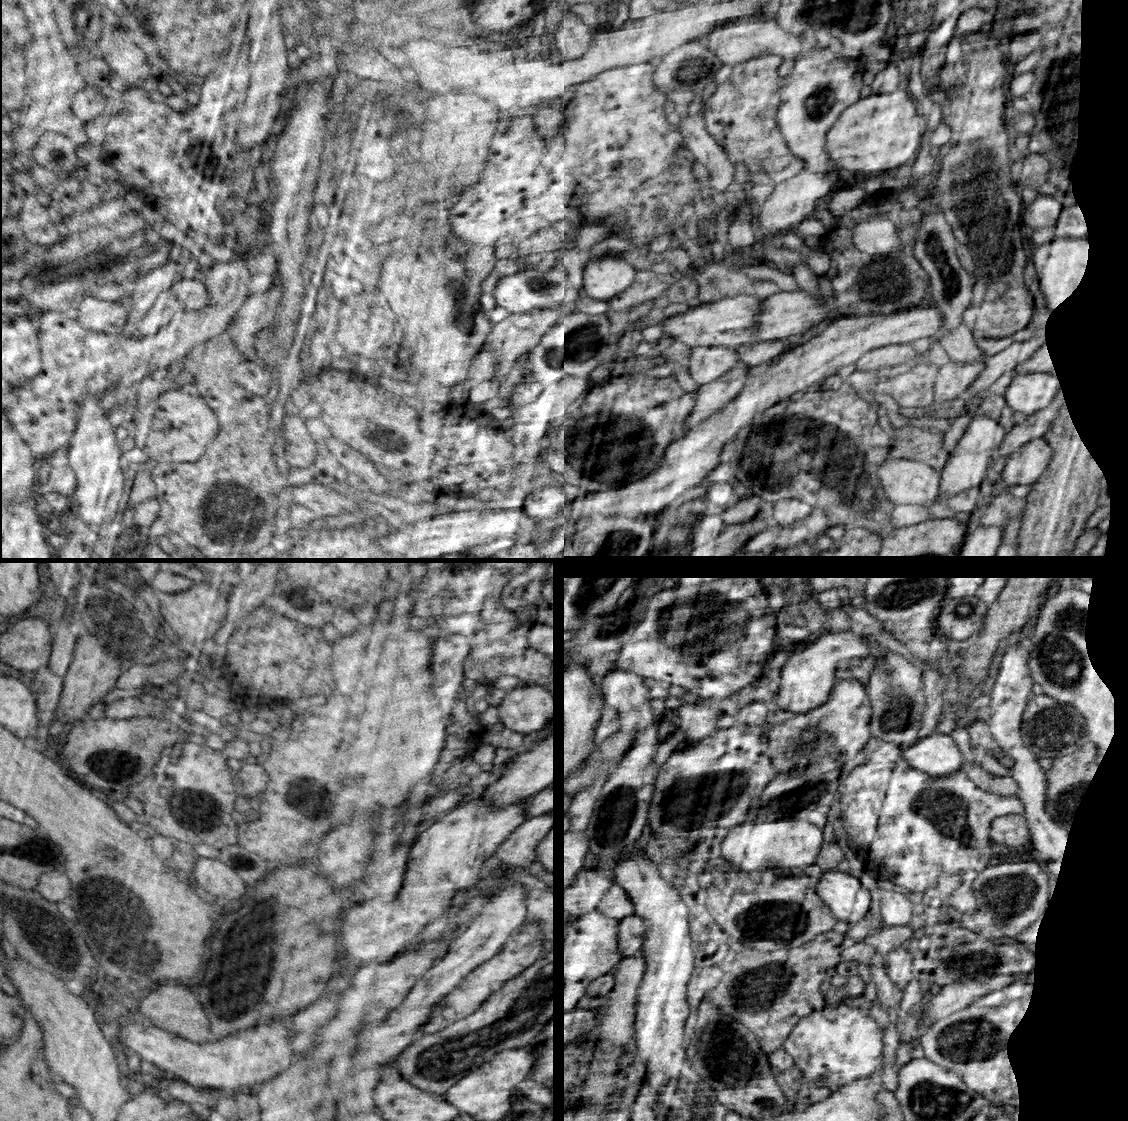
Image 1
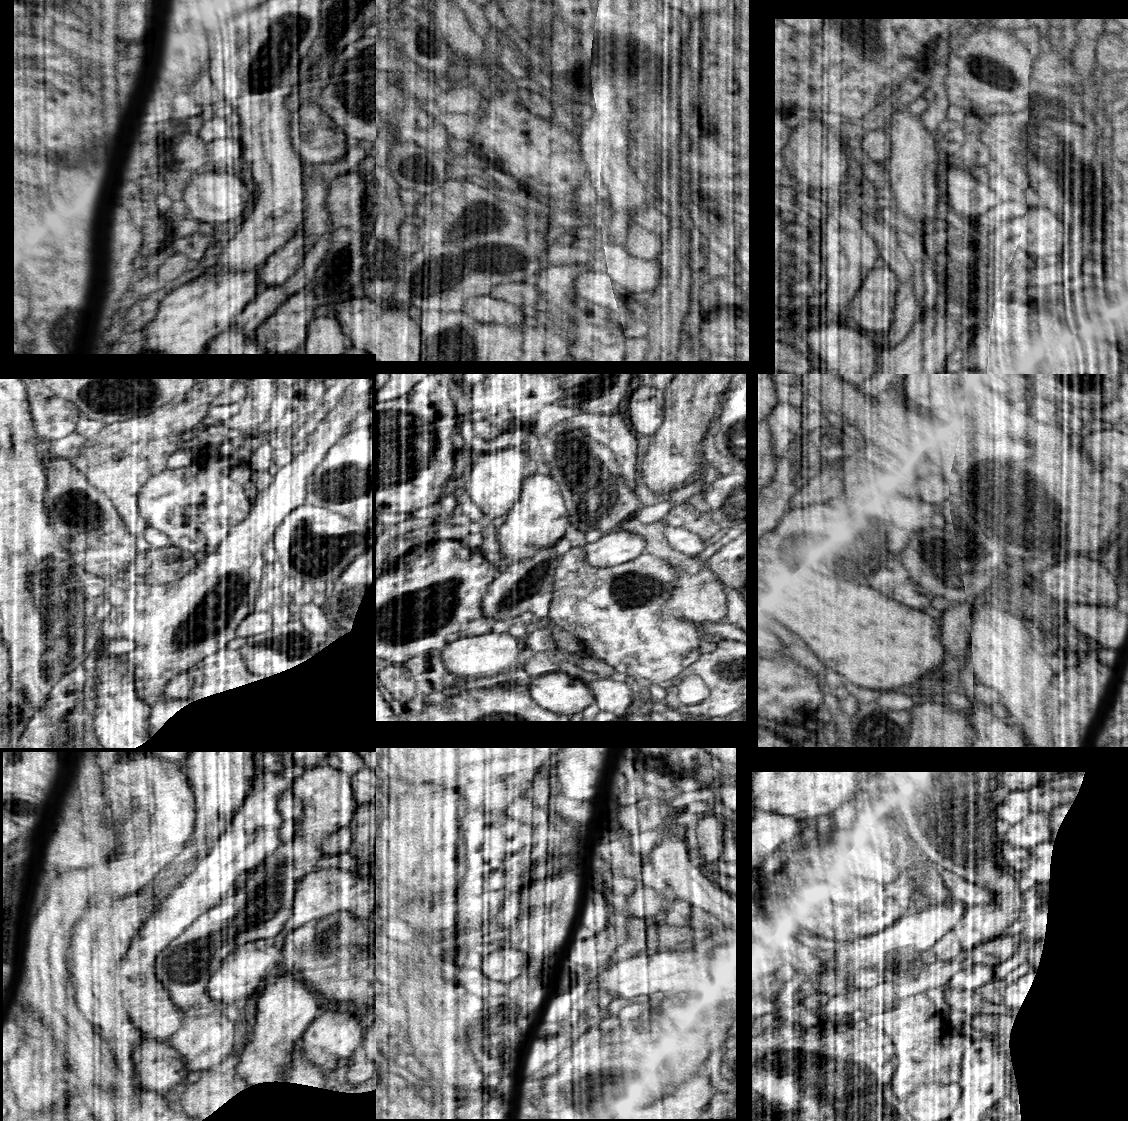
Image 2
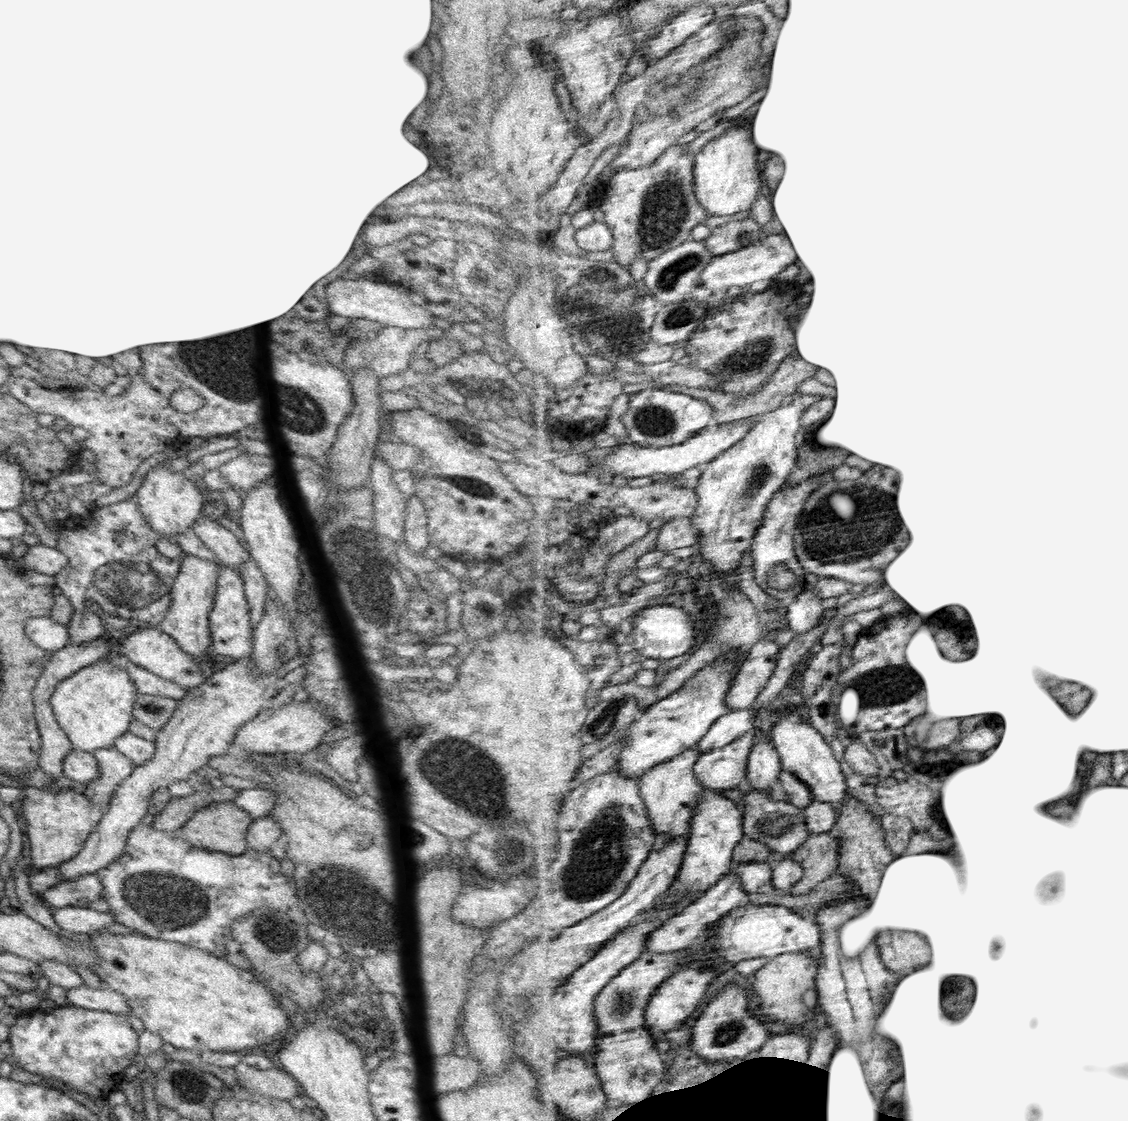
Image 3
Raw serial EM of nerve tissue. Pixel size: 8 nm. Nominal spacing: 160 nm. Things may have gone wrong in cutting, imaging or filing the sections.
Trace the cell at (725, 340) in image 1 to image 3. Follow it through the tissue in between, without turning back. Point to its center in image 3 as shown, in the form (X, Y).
(762, 261)

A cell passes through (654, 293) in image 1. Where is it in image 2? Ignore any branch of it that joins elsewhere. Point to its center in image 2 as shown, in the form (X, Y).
(595, 954)

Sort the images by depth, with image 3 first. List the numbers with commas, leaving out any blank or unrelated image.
3, 2, 1

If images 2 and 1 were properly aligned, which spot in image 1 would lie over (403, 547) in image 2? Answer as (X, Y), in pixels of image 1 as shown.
(708, 723)

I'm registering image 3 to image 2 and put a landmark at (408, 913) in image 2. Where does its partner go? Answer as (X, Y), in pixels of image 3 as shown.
(508, 181)

